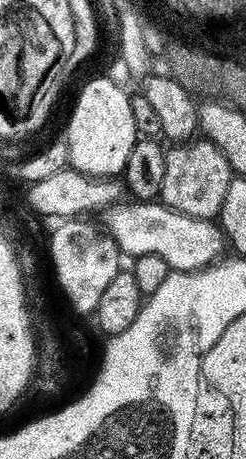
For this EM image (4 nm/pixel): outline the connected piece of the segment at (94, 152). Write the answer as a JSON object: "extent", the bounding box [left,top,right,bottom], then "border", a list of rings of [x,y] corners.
{"extent":[64,76,140,178],"border":[[[98,76],[83,86],[64,133],[70,154],[69,167],[99,178],[118,178],[125,173],[128,154],[132,154],[132,146],[140,138],[132,118],[130,97],[129,91],[125,92],[106,76]]]}

